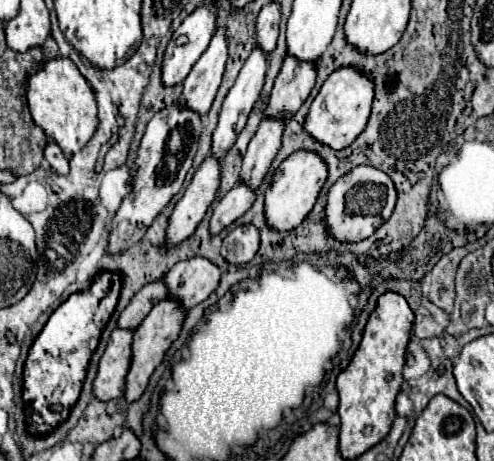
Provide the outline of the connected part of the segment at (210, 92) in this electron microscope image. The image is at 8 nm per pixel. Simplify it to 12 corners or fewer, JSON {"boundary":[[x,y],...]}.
{"boundary":[[226,28],[184,80],[186,106],[208,114],[228,60]]}

